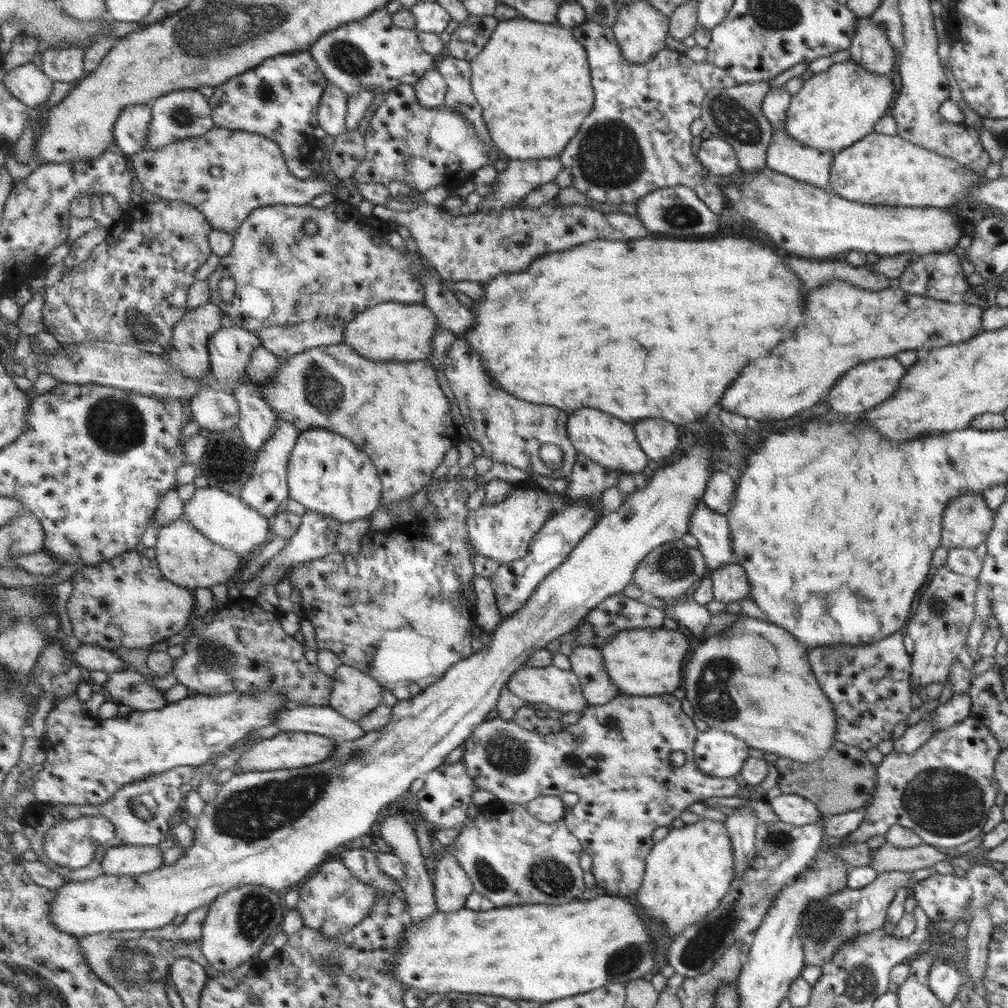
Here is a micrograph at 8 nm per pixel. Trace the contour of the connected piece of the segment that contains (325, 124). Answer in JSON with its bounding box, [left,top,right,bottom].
[319,83,348,136]

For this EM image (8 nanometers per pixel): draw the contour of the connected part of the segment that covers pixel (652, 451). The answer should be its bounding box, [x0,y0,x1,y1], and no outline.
[634,419,679,461]

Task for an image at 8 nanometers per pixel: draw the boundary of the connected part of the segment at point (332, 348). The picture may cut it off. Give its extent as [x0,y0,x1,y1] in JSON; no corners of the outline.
[261,343,460,506]

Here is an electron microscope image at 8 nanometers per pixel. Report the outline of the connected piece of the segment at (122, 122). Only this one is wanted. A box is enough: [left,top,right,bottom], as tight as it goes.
[115,105,152,156]

